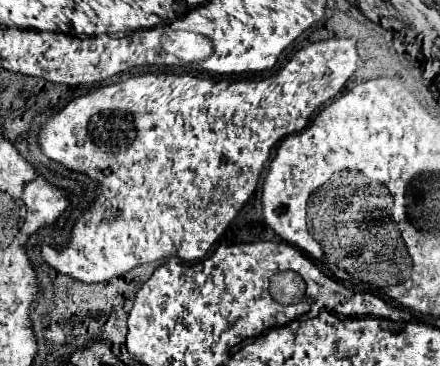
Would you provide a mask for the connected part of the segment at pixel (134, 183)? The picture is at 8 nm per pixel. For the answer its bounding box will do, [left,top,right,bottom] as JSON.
[39,39,361,283]

